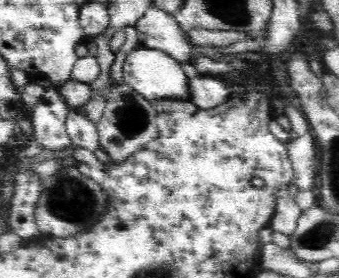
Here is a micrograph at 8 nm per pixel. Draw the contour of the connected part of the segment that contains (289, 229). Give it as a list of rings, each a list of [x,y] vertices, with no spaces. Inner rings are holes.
[[[286,186],[279,193],[279,200],[277,203],[277,212],[271,221],[271,229],[278,231],[278,233],[284,233],[290,240],[294,237],[297,230],[297,220],[303,212],[303,209],[294,200],[297,187]]]

